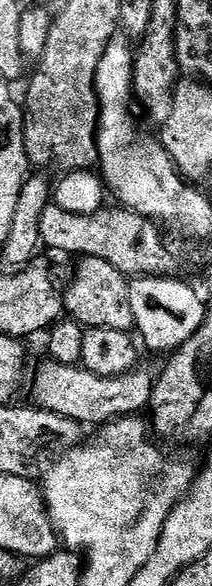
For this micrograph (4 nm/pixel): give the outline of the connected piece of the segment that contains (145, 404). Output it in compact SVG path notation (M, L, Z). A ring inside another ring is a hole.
M49 359L36 374L35 405L77 420L81 426L103 426L121 416L135 416L143 413L152 403L153 373L148 373L143 366L137 366L131 372L121 376L99 376L89 368L74 364L59 364Z

